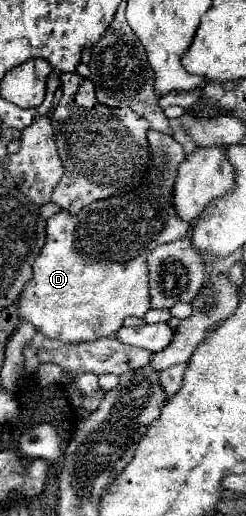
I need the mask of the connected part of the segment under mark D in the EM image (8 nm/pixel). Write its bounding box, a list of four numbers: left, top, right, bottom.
[18,130,190,342]

